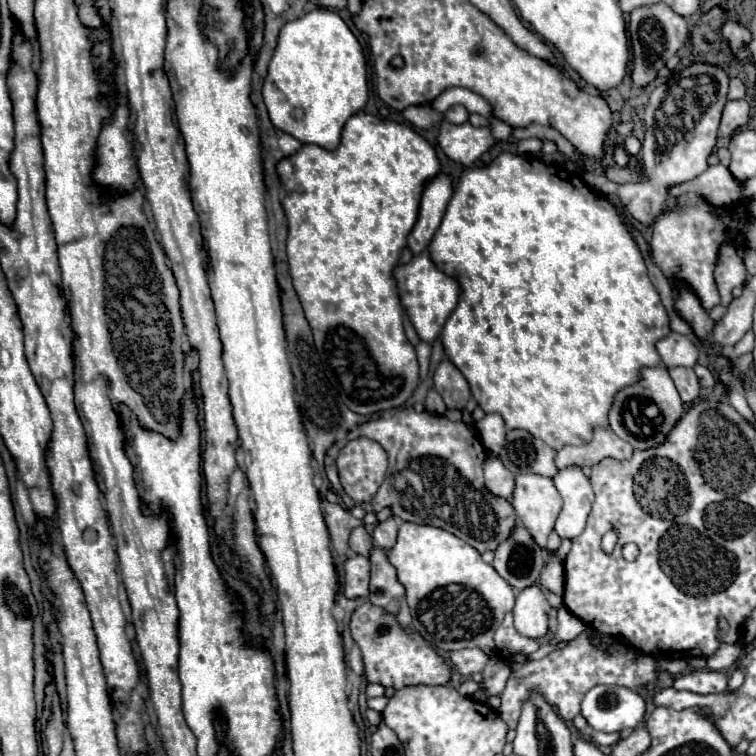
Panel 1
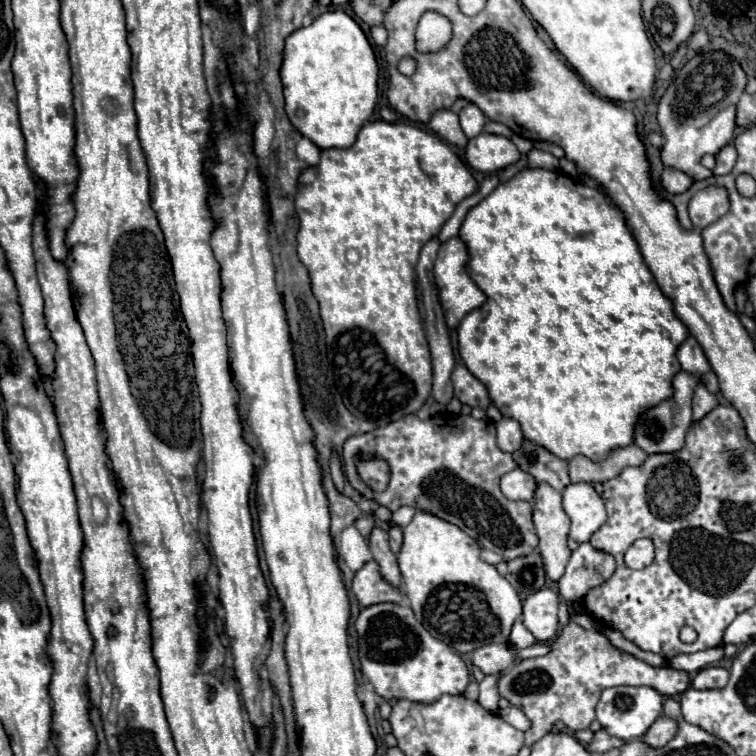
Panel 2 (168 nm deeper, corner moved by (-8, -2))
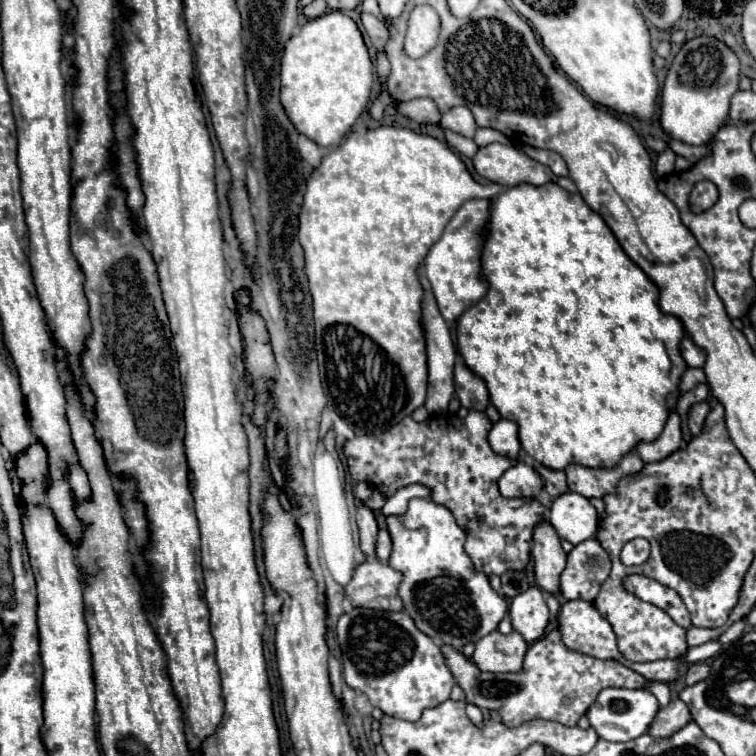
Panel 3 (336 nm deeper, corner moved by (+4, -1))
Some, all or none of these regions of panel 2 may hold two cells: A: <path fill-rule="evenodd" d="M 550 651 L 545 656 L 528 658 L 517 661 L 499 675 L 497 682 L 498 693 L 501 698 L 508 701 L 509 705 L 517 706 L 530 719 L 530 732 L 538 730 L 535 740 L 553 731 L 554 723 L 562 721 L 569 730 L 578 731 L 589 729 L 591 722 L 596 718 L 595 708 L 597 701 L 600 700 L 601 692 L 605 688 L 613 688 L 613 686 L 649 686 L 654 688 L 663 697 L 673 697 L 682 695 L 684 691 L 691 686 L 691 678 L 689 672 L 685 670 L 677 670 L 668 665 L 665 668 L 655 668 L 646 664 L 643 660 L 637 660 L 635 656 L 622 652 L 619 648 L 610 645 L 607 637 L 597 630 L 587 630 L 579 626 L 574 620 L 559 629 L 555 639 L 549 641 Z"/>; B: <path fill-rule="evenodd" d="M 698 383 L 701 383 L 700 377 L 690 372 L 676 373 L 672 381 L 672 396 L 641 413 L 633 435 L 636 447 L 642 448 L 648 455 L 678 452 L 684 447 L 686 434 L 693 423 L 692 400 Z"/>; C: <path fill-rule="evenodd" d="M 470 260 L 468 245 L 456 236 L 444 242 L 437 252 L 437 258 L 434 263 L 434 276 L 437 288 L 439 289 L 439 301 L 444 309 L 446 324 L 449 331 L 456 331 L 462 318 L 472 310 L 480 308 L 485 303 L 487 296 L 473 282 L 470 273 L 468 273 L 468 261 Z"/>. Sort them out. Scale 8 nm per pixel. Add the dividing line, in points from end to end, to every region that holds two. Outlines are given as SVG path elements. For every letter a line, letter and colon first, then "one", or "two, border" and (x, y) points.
A: one
B: one
C: one

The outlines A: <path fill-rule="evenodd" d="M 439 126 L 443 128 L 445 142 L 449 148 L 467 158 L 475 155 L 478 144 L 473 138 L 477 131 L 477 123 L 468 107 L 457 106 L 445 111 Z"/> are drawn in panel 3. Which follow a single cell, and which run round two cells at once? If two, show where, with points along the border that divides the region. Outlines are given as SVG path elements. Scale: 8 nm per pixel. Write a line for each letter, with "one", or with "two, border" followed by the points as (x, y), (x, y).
A: two, border (443, 129), (449, 128), (472, 138)

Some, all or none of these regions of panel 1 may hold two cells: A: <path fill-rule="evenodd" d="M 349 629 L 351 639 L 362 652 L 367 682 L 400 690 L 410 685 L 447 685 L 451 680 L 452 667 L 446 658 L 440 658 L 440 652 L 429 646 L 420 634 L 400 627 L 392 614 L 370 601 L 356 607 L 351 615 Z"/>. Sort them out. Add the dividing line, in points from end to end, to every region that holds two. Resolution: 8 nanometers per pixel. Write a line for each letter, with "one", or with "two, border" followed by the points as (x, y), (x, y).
A: one

